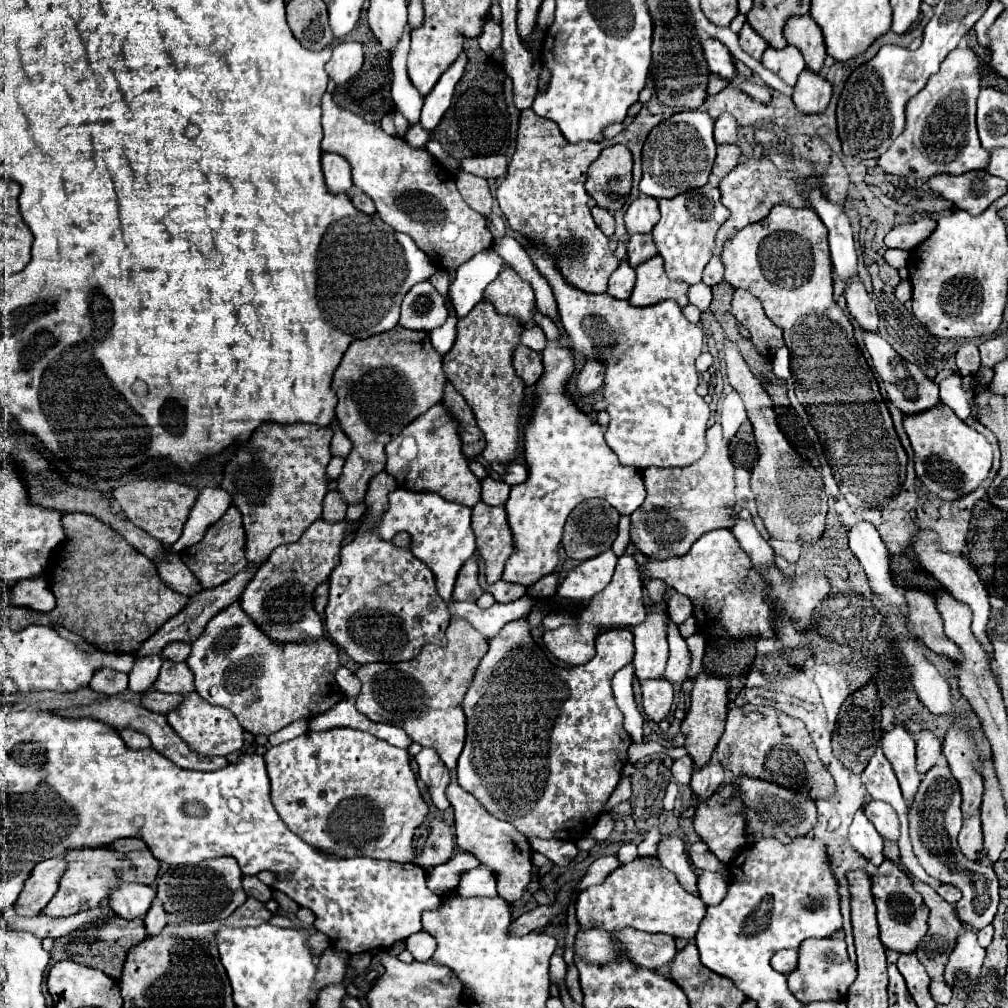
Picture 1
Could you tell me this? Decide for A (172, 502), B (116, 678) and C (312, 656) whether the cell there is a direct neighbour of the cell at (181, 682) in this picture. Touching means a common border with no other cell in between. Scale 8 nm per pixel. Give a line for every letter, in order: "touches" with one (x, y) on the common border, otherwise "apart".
A: apart
B: apart
C: touches (193, 674)

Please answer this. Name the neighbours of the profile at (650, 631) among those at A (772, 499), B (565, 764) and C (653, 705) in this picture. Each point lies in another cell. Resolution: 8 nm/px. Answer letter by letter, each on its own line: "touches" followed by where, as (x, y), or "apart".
A: apart
B: touches (633, 643)
C: touches (651, 679)

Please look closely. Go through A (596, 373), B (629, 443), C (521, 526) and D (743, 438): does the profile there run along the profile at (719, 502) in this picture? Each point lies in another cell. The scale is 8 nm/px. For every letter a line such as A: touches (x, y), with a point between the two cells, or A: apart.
A: apart
B: touches (684, 465)
C: touches (646, 493)
D: touches (729, 454)

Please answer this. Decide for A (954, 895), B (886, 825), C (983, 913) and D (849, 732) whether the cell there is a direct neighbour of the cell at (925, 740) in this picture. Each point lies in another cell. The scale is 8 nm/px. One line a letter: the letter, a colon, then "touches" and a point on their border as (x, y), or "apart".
A: apart
B: apart
C: touches (931, 767)
D: apart

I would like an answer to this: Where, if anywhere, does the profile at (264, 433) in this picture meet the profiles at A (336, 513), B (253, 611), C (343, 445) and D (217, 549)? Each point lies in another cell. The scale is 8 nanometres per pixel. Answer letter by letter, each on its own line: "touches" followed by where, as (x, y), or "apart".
A: touches (322, 504)
B: touches (288, 543)
C: touches (330, 443)
D: touches (244, 533)

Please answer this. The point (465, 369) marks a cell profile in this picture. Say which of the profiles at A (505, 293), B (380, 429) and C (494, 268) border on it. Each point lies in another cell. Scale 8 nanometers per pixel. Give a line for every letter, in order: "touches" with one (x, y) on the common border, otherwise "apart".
A: touches (503, 313)
B: touches (443, 369)
C: touches (470, 309)

